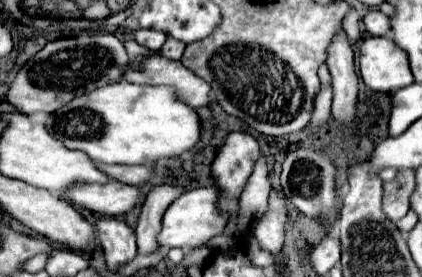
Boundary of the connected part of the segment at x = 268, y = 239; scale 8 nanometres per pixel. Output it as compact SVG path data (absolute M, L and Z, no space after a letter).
M271 190L269 196L269 210L255 228L255 240L263 250L269 254L279 254L285 236L285 200Z

